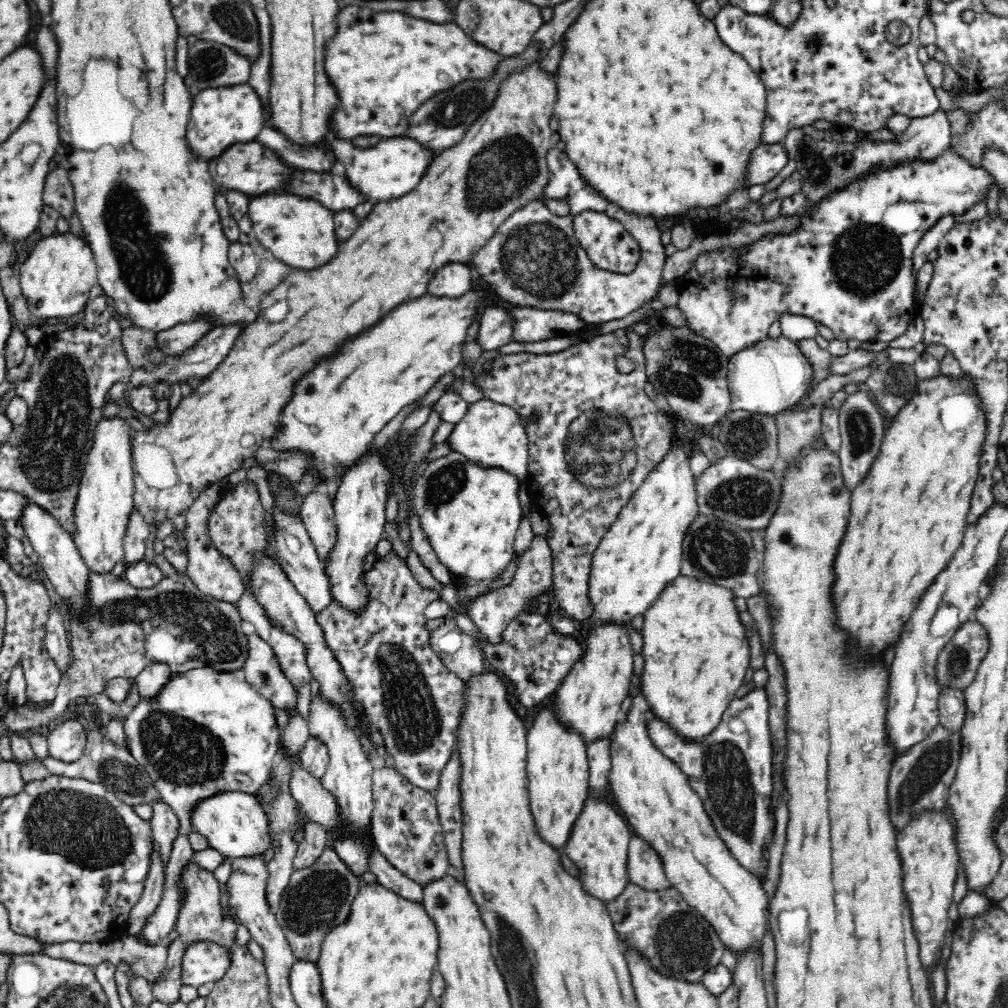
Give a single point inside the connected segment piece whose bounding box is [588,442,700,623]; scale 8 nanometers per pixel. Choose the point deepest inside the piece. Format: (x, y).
(641, 553)

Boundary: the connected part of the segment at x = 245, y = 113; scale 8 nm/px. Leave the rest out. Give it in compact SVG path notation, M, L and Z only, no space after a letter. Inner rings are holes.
M248 83L200 90L194 98L185 137L198 160L214 160L236 142L250 142L262 130L263 106Z

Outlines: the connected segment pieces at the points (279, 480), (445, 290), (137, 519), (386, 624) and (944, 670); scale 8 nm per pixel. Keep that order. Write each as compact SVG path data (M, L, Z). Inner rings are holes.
M267 473L267 484L274 497L275 507L288 517L301 517L302 496L298 495L298 487L294 480L286 474Z
M453 262L441 266L430 280L427 292L436 296L459 297L472 286L470 264Z
M134 509L127 523L124 535L123 549L125 558L123 561L129 565L144 557L145 546L151 526L144 517L143 512Z
M393 549L366 572L366 583L369 584L372 600L362 616L347 614L332 600L315 619L322 629L326 649L334 655L351 694L361 704L365 718L381 739L383 766L395 768L410 784L434 794L438 790L443 768L455 754L455 732L463 706L463 680L438 658L428 643L430 630L426 628L424 609L440 593L436 588L420 586L406 560Z
M970 620L962 624L936 657L935 677L939 690L966 690L987 648L987 636L979 622Z

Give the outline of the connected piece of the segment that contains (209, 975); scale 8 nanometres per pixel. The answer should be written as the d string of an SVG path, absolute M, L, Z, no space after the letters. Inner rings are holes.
M208 941L194 942L186 948L182 958L182 968L180 972L182 985L192 987L200 987L208 982L216 983L221 980L228 972L230 964L232 964L232 948L226 947L220 943L212 943Z

